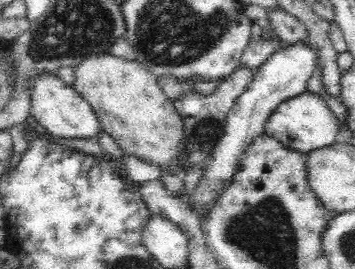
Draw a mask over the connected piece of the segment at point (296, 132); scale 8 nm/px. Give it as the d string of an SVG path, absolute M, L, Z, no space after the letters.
M307 91L280 103L272 111L264 127L264 131L272 135L277 141L301 153L308 153L314 149L333 145L337 141L339 129L339 120L329 109L323 96Z

